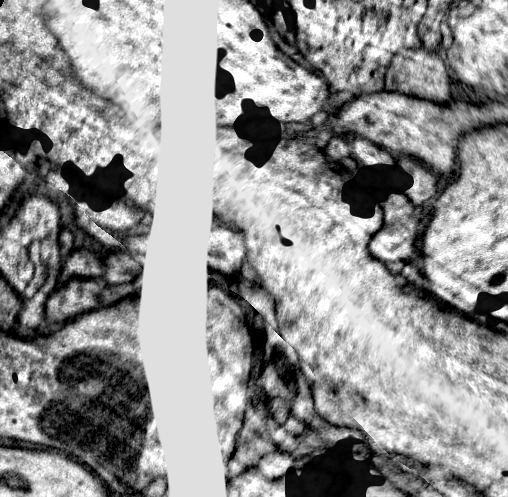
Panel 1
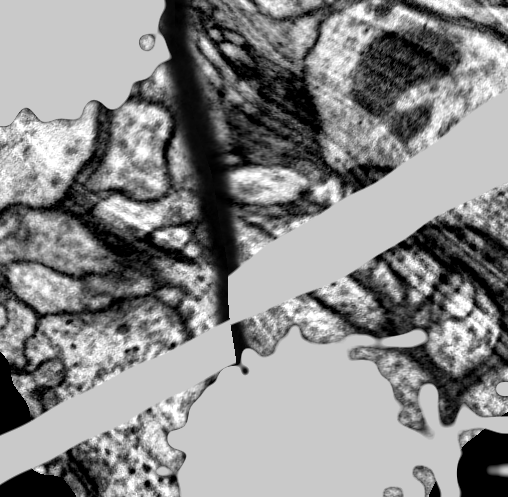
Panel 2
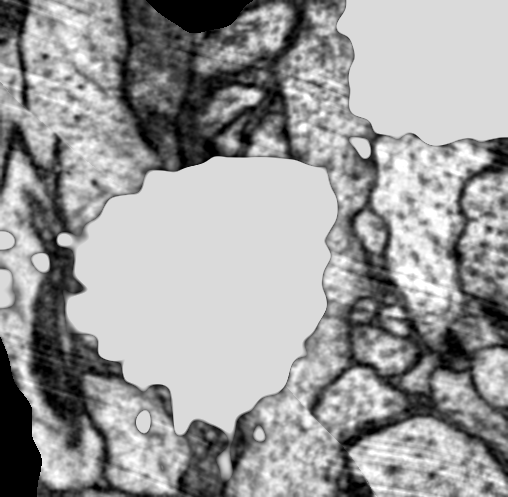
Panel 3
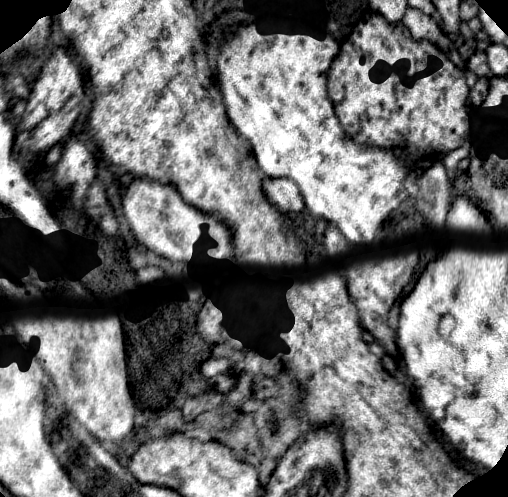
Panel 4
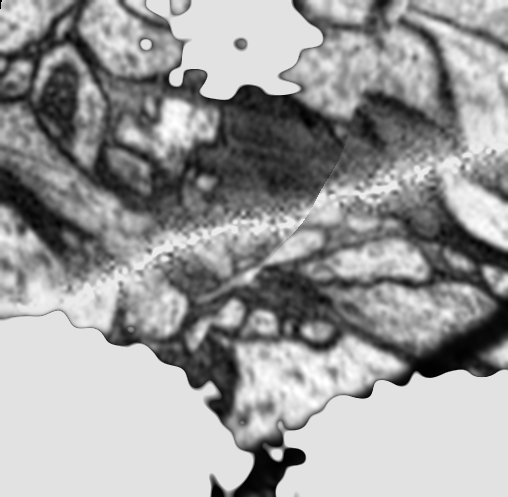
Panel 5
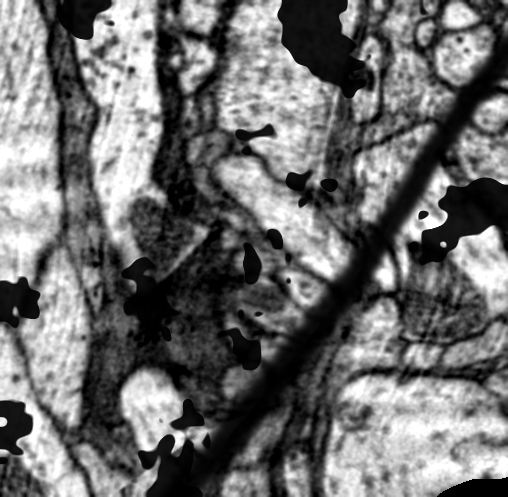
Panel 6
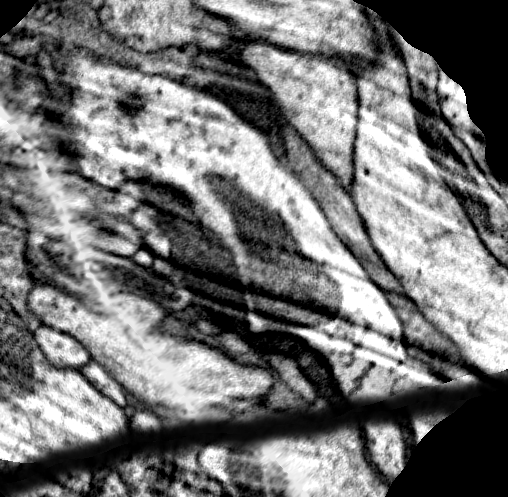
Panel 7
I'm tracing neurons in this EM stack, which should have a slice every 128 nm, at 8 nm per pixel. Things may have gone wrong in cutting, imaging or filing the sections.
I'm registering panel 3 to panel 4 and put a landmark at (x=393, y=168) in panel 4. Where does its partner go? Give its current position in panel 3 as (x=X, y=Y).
(x=474, y=299)

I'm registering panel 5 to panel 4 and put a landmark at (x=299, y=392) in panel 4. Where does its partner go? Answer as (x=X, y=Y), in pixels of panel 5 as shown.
(x=130, y=168)

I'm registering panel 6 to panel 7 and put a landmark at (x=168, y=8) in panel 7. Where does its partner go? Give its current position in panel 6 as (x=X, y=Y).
(x=133, y=496)

